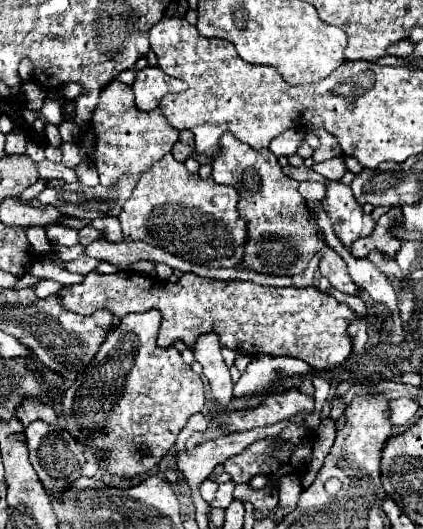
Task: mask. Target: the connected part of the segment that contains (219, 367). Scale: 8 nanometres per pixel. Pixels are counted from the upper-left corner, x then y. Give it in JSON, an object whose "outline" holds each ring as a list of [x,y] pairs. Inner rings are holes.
{"outline":[[[215,333],[199,335],[193,353],[195,353],[195,359],[203,365],[203,375],[209,379],[215,403],[221,407],[227,407],[233,399],[233,381],[221,357],[219,337]]]}

